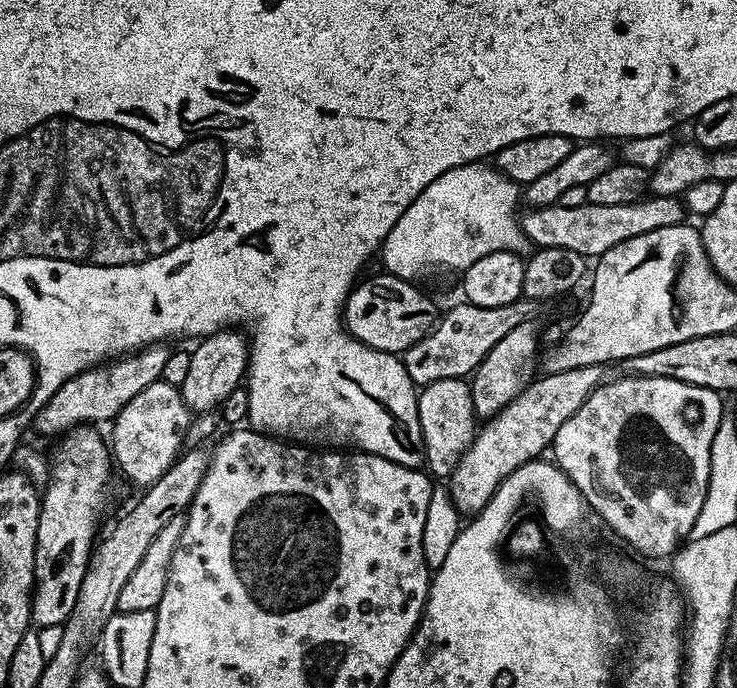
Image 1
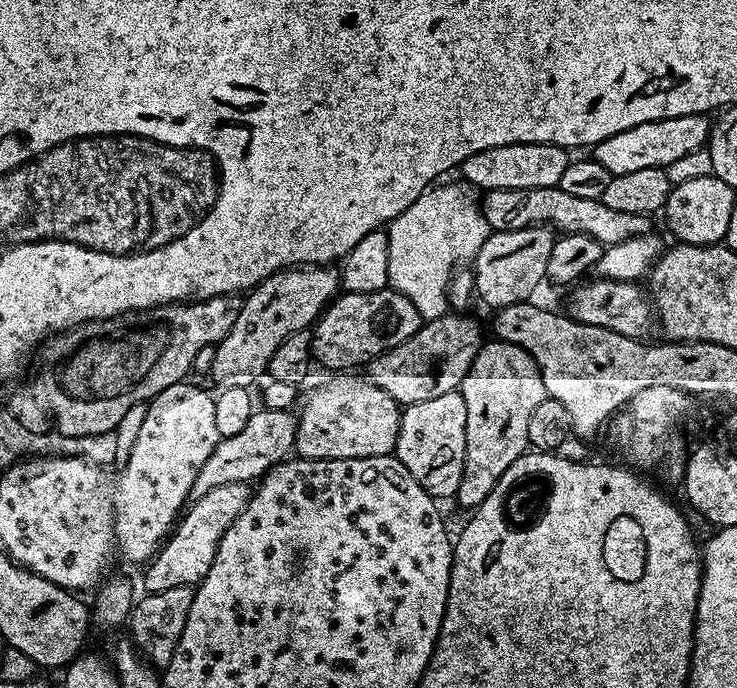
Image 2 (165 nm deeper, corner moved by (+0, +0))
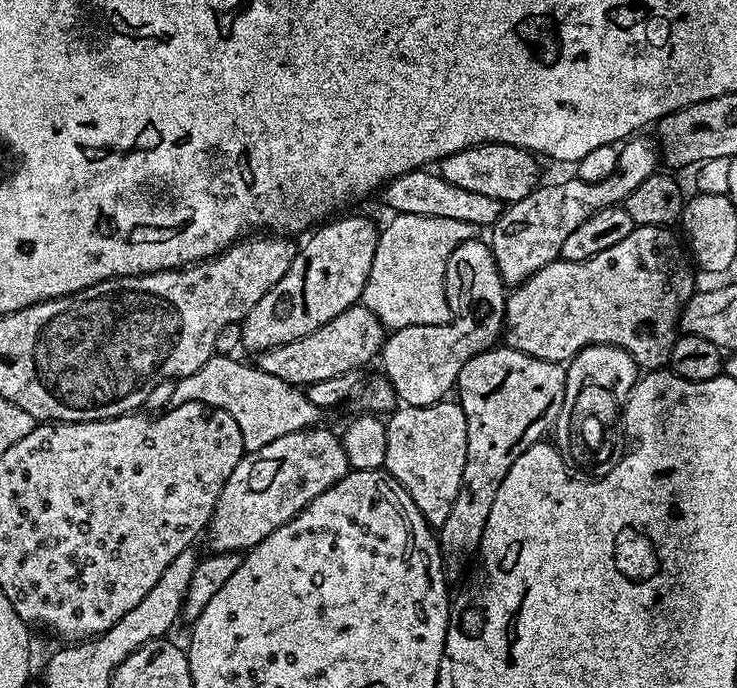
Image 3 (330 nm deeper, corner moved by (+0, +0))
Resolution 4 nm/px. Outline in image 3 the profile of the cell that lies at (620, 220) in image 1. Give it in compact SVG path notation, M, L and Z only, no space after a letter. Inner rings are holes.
M417 170L395 176L383 185L384 204L392 214L418 214L426 218L454 218L454 222L470 222L476 229L484 230L496 223L502 211L501 201L486 198L475 190L462 190L462 186L450 186L432 170Z

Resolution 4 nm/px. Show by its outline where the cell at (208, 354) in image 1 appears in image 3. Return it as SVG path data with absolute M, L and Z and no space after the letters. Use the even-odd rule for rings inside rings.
M364 216L336 219L321 223L307 237L309 240L299 245L290 270L278 278L270 291L262 294L258 306L254 306L240 324L241 345L245 349L248 347L252 354L306 338L306 334L318 330L322 324L330 322L330 318L338 318L342 310L363 297L374 250L380 241L377 225L372 225Z

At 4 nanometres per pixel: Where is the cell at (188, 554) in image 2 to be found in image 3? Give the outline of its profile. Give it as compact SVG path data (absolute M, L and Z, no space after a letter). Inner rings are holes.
M324 427L304 428L274 439L260 450L245 452L234 466L234 474L226 478L208 522L206 537L213 553L247 552L349 472L343 439Z

